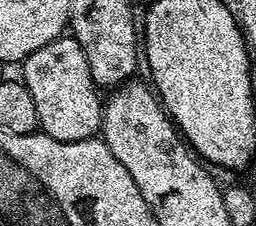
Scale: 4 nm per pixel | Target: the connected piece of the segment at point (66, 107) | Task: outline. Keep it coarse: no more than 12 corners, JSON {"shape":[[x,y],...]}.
{"shape":[[72,36],[22,63],[39,129],[95,138],[102,98]]}

